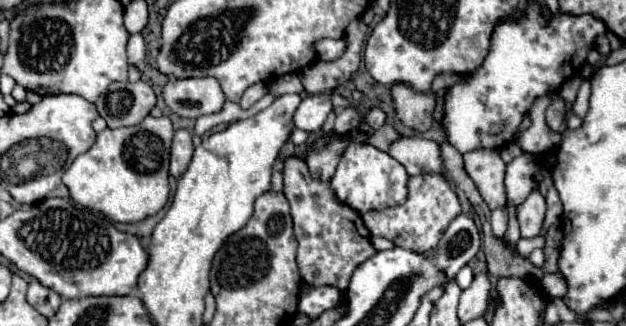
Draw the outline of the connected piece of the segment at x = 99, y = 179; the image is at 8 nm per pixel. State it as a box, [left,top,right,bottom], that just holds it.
[63,116,175,222]

